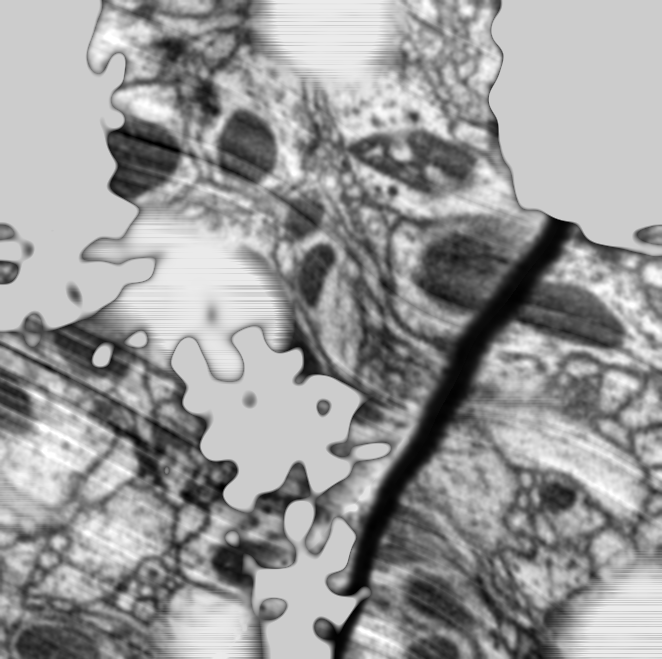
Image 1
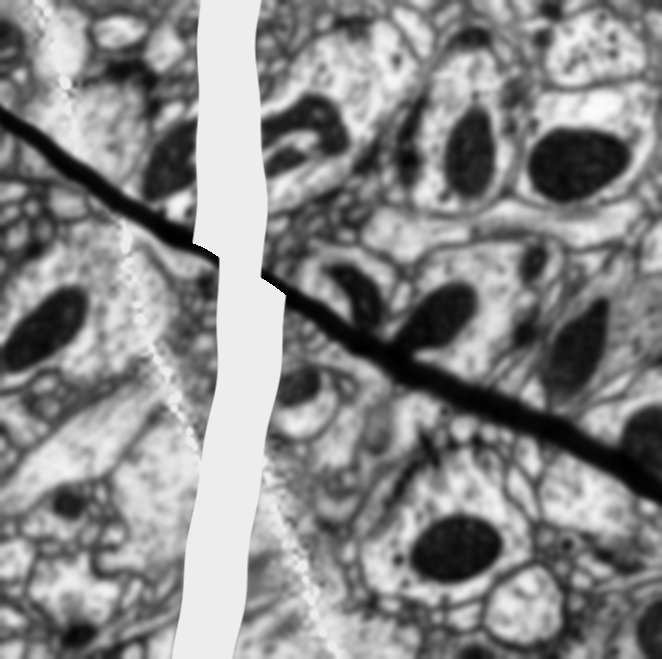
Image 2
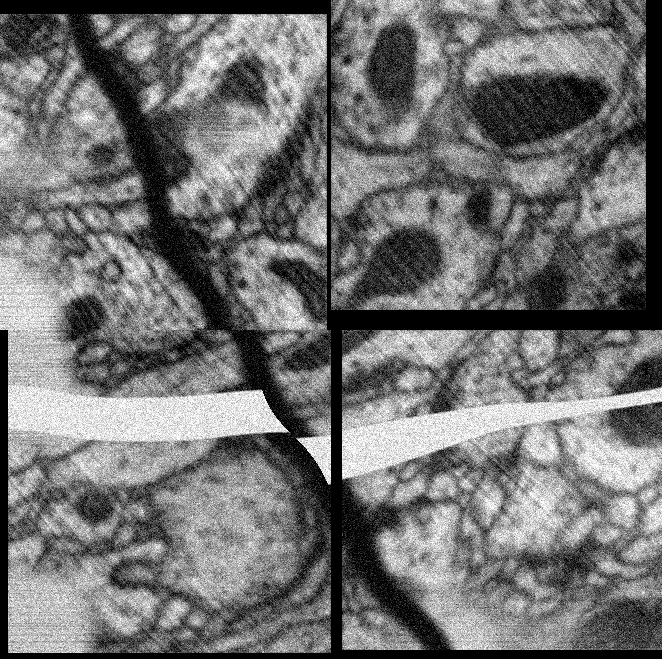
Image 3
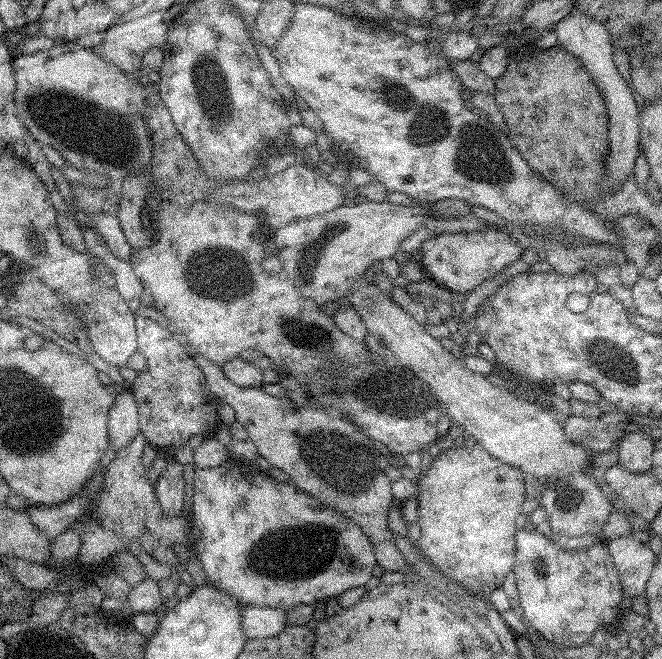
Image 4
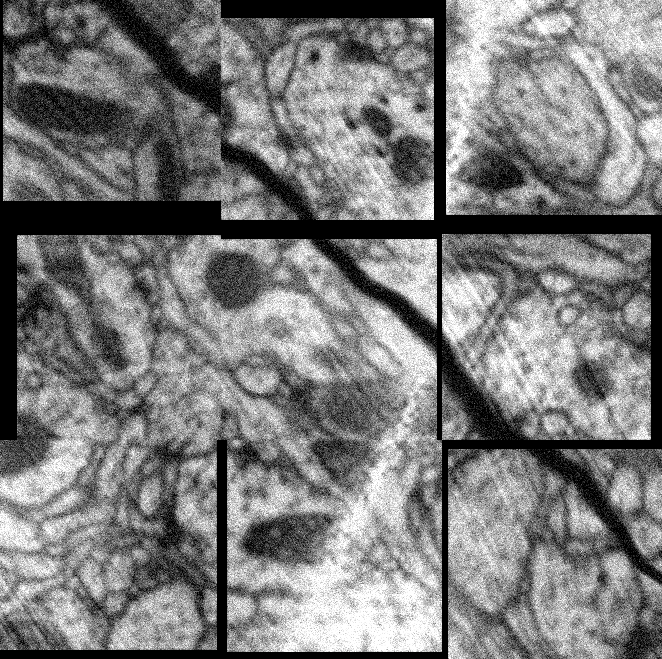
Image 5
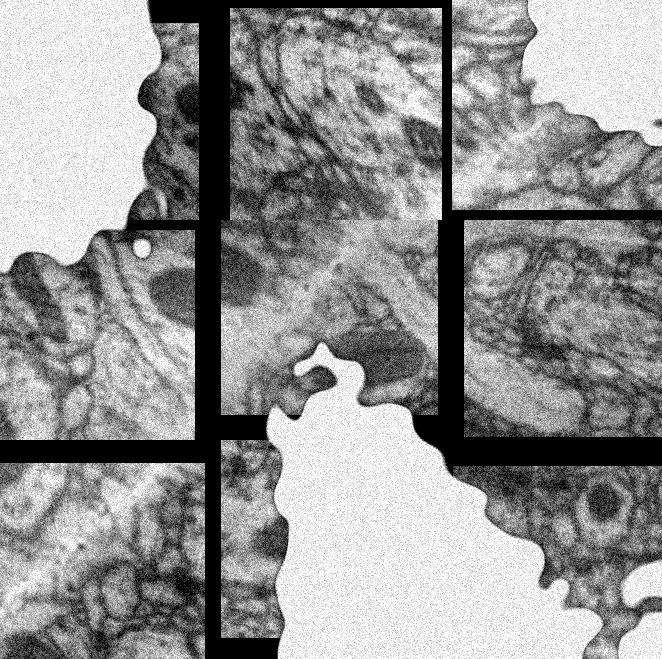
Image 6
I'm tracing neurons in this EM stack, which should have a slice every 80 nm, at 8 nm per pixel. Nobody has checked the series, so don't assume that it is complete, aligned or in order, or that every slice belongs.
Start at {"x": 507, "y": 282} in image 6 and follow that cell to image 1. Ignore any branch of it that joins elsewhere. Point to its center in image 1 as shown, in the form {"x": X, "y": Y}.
{"x": 444, "y": 275}

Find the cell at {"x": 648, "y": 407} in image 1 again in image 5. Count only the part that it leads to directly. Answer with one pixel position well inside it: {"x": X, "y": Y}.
{"x": 625, "y": 491}

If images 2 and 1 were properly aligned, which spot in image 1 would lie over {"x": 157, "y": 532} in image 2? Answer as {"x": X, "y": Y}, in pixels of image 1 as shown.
{"x": 476, "y": 522}

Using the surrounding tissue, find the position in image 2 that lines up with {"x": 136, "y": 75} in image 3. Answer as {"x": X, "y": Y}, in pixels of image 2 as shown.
{"x": 155, "y": 90}

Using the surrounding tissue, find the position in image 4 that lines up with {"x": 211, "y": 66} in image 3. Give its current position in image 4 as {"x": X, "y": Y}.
{"x": 431, "y": 93}

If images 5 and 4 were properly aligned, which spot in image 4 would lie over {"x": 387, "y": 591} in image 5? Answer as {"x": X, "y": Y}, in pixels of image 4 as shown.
{"x": 389, "y": 609}

